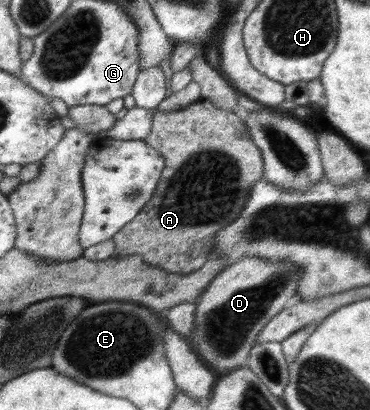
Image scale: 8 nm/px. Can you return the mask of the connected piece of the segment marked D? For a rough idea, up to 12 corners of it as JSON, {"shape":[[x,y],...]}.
{"shape":[[245,256],[195,301],[188,339],[219,372],[245,364],[304,272]]}

